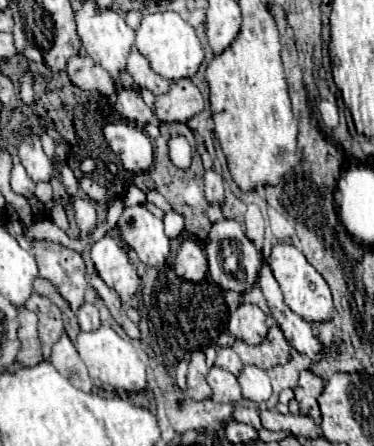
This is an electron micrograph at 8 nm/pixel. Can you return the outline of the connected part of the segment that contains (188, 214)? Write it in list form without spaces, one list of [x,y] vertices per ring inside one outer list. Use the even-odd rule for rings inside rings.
[[[160,123],[160,135],[154,139],[154,163],[146,171],[134,173],[132,183],[144,193],[148,193],[152,189],[162,193],[168,199],[168,203],[174,207],[174,211],[184,217],[186,231],[190,231],[198,239],[206,239],[208,231],[210,231],[210,221],[206,217],[208,203],[204,199],[204,167],[202,167],[200,153],[194,149],[192,165],[188,171],[176,171],[176,167],[172,167],[172,163],[168,163],[168,135],[184,135],[192,145],[196,145],[194,133],[190,131],[190,127],[186,123]]]

